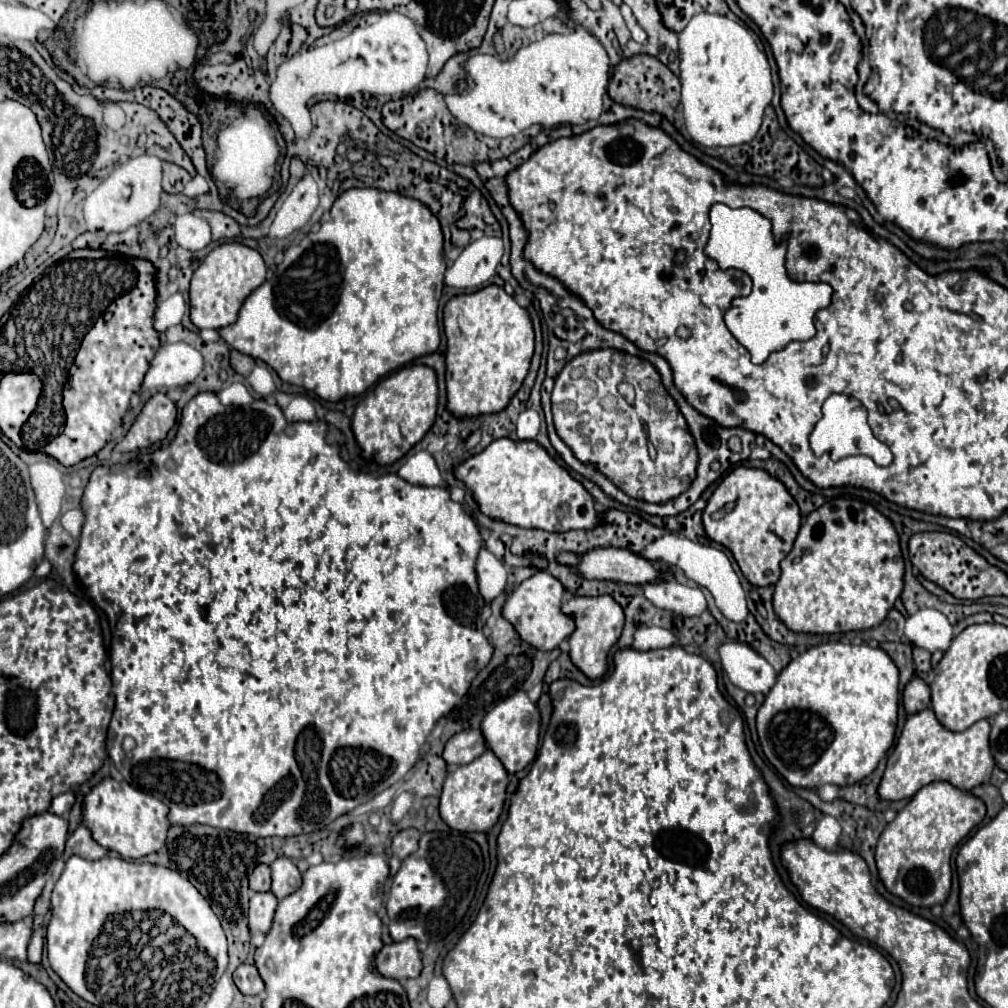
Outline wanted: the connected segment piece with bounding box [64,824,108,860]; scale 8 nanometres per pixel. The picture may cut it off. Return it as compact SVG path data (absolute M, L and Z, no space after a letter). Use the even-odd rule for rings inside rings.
M80 824L66 840L64 860L68 860L68 858L74 856L74 854L76 854L76 856L82 856L82 858L86 858L86 860L98 860L98 858L106 856L108 850L102 848L100 844L96 844L96 842L92 840L90 830L88 830L84 824Z

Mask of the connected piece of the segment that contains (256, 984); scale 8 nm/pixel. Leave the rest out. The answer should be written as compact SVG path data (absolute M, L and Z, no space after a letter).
M242 964L236 968L234 982L242 994L262 994L264 992L264 982L258 970L250 964Z

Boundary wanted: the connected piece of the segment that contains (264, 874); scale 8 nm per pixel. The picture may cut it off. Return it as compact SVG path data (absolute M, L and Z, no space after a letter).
M256 866L256 870L250 876L250 888L254 892L268 892L270 890L270 866Z

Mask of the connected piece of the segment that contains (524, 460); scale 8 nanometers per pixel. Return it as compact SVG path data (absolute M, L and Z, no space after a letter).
M494 440L480 454L456 464L454 476L472 492L480 512L494 520L548 532L566 532L574 528L590 530L598 524L594 498L566 472L566 468L550 458L536 440Z

